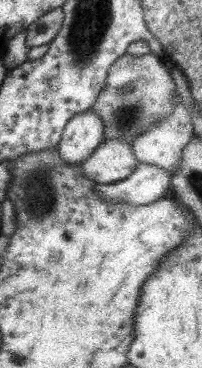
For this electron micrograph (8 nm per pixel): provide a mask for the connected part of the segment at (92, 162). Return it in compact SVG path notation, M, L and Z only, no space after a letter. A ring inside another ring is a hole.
M119 139L103 140L78 169L98 184L122 181L136 169L136 158L131 144Z

